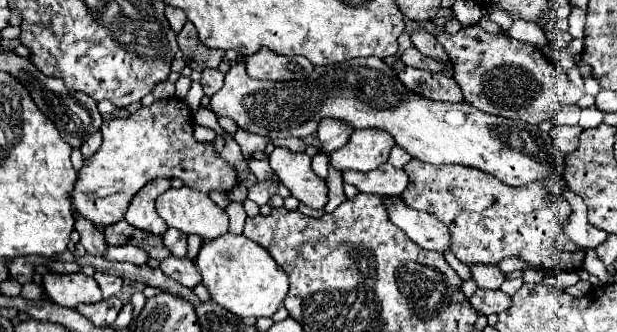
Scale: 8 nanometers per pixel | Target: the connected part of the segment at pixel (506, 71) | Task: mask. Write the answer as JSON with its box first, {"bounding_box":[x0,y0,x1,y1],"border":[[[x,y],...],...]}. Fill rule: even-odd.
{"bounding_box":[435,25,583,125],"border":[[[479,25],[463,27],[459,33],[439,33],[435,39],[445,47],[455,67],[455,81],[459,83],[467,103],[481,111],[539,125],[551,119],[563,105],[577,103],[583,91],[575,87],[563,69],[545,57],[535,45],[517,41],[505,31],[487,33]]]}

